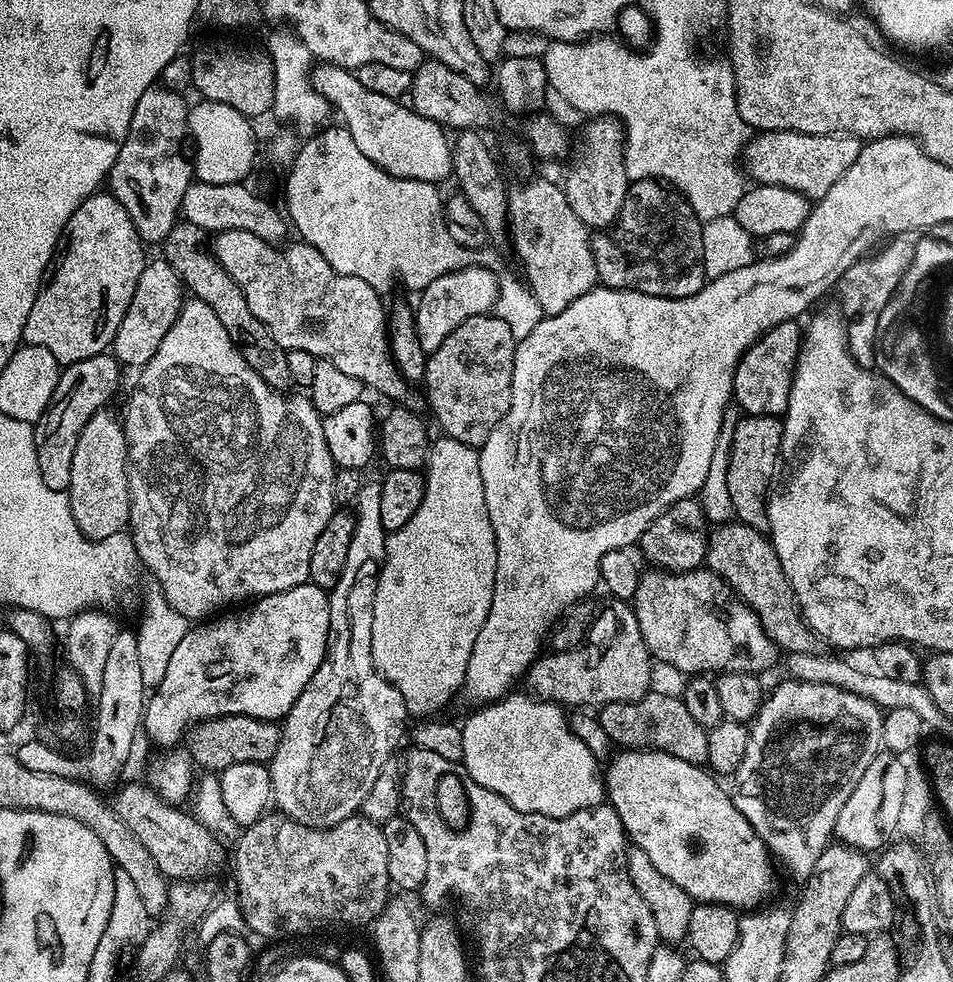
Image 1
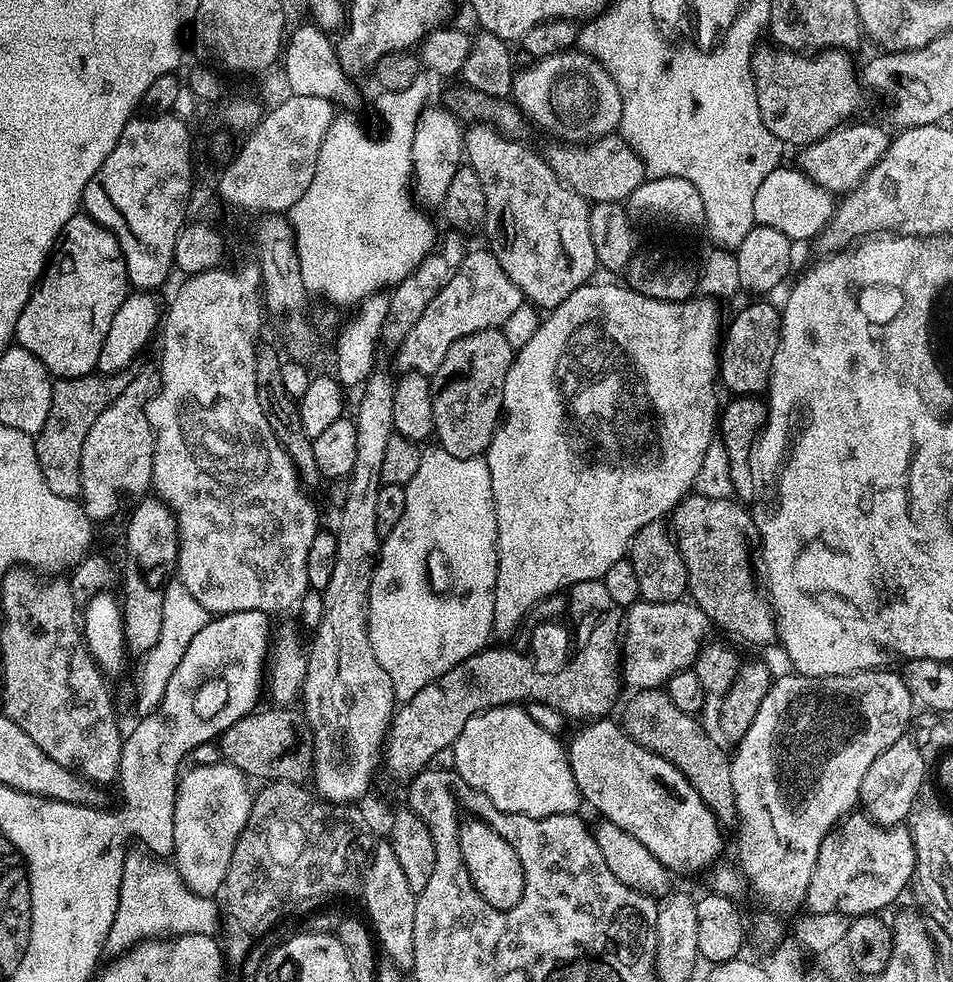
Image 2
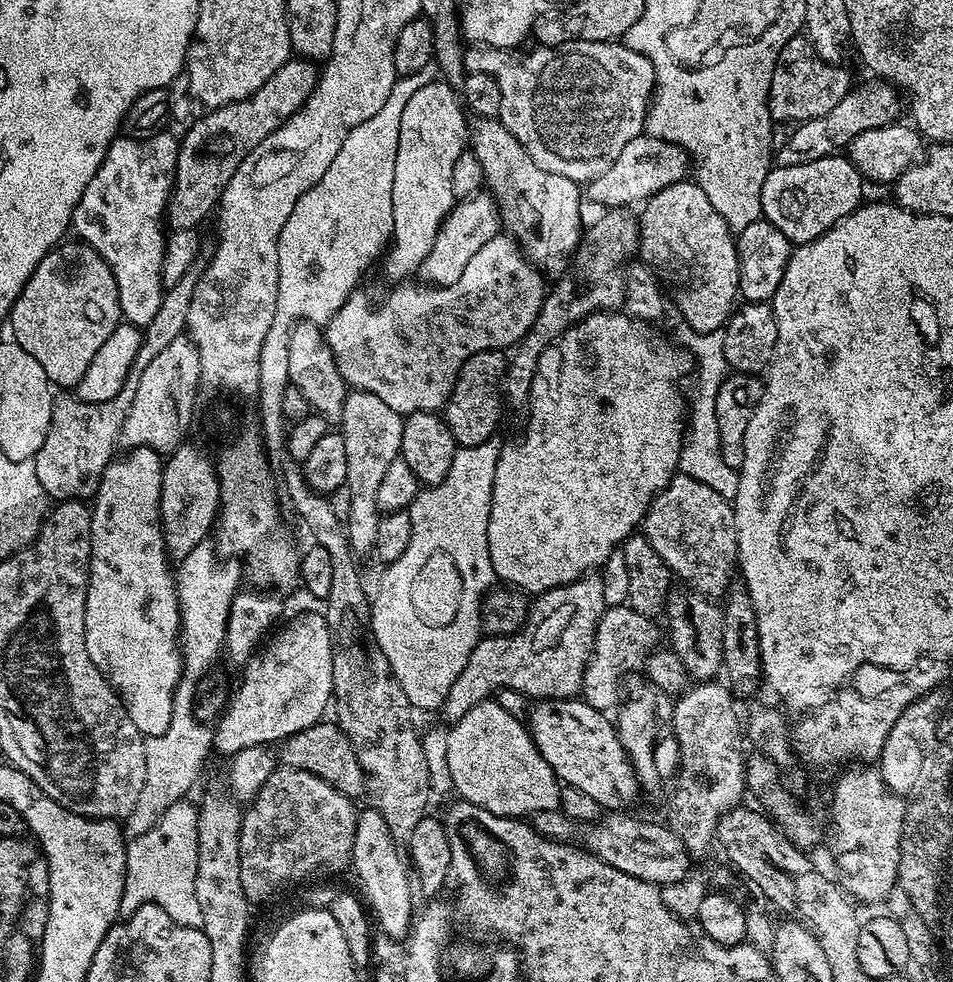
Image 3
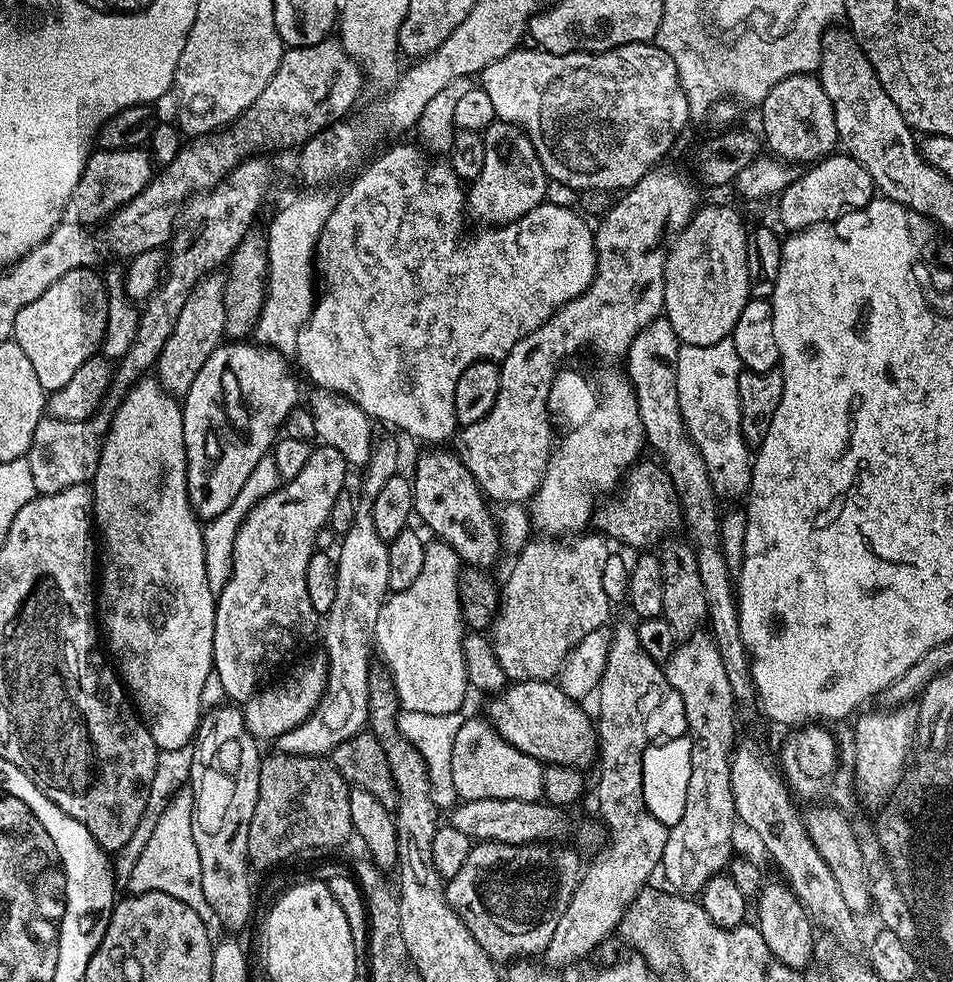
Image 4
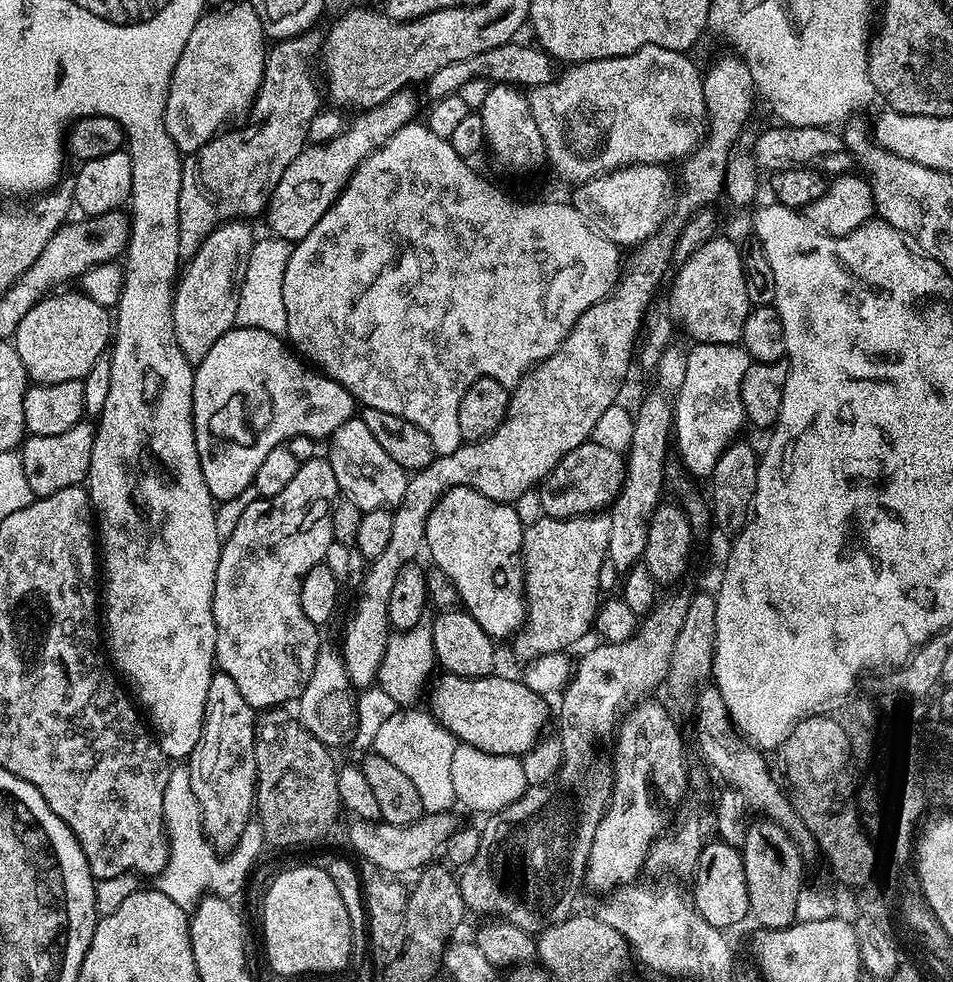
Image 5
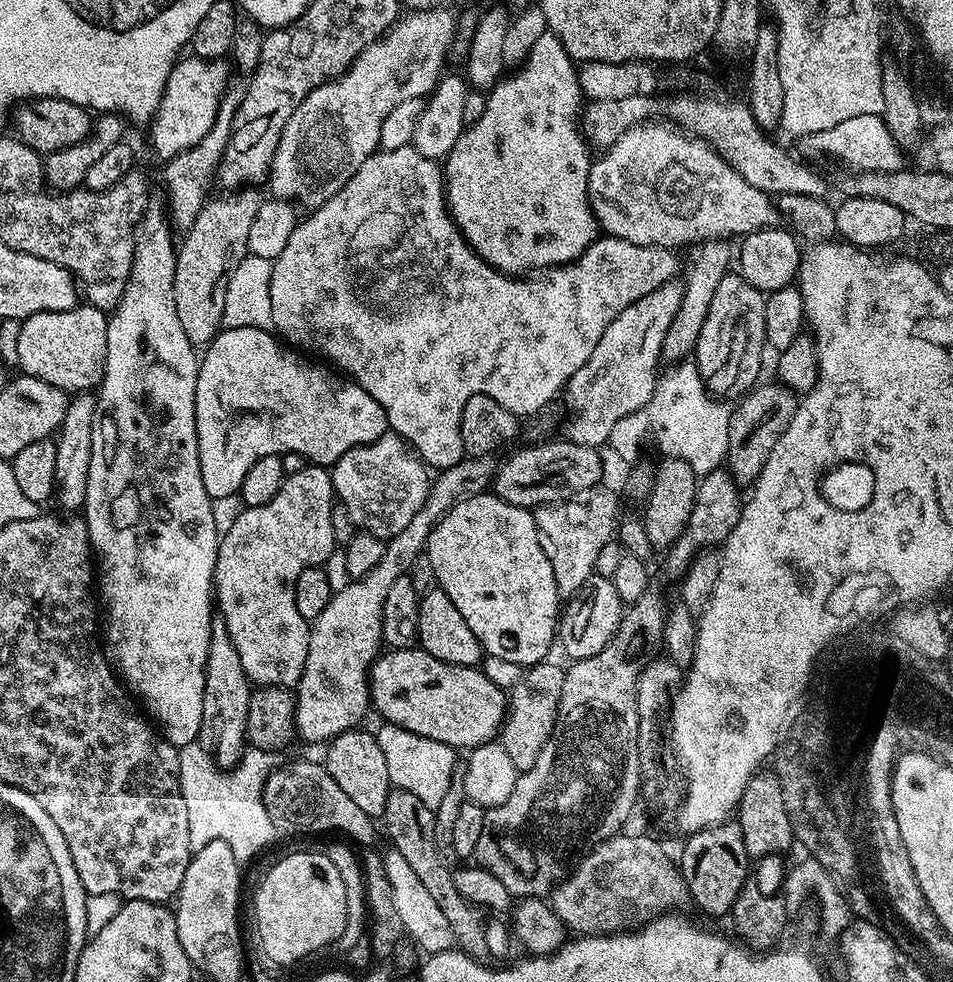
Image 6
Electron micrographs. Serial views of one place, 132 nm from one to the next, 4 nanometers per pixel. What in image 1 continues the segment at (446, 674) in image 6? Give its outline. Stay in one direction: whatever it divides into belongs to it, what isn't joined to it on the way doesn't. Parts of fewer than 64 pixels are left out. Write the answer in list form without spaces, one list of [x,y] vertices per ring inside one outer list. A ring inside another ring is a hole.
[[[620,750],[607,761],[603,777],[607,803],[612,805],[618,818],[622,818],[629,841],[646,850],[650,862],[654,862],[670,882],[682,886],[694,902],[756,910],[771,901],[768,899],[776,888],[776,872],[772,869],[774,857],[762,838],[758,838],[754,826],[746,822],[735,799],[720,789],[720,780],[707,767],[682,762],[682,758],[674,758],[665,752]]]

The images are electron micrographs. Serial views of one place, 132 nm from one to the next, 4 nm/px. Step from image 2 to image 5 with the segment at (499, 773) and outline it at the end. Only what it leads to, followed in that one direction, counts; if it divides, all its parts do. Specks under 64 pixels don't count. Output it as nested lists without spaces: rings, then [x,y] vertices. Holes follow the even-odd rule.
[[[457,743],[454,758],[450,758],[450,779],[454,782],[456,804],[469,808],[472,812],[484,812],[483,814],[497,812],[510,806],[510,802],[518,802],[518,798],[522,798],[530,786],[526,782],[519,756],[486,754],[486,750],[478,750],[462,743]]]

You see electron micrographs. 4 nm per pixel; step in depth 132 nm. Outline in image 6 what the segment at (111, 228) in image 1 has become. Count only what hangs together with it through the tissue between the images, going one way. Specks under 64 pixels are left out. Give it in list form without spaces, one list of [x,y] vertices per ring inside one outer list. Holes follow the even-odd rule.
[[[91,306],[27,316],[18,334],[19,371],[26,376],[42,378],[42,382],[50,382],[50,386],[58,386],[69,394],[93,391],[104,378],[107,329],[106,313]]]

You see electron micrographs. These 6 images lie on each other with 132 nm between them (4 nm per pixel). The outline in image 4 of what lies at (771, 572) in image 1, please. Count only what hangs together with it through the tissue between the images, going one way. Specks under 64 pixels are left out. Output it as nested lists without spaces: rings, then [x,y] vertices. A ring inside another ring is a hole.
[[[644,458],[633,464],[625,472],[622,483],[615,489],[611,497],[613,500],[609,504],[601,503],[594,512],[594,524],[595,527],[601,528],[597,528],[601,533],[607,534],[613,541],[616,539],[629,544],[630,547],[636,548],[635,550],[659,545],[665,538],[679,533],[676,531],[681,531],[684,523],[680,499],[668,472],[663,464],[652,460]]]

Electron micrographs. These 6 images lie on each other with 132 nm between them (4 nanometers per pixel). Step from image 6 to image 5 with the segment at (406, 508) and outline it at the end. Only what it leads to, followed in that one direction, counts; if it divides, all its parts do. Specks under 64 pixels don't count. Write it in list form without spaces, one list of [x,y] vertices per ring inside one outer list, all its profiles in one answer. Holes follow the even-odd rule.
[[[352,417],[335,429],[328,438],[326,459],[331,464],[335,481],[343,495],[351,498],[363,512],[372,509],[395,508],[400,504],[408,485],[408,474],[396,464],[371,435],[366,424],[358,417]]]

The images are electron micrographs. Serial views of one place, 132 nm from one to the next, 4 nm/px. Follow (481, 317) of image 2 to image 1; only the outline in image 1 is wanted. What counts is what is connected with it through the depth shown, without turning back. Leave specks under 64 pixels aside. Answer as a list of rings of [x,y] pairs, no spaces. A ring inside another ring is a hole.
[[[467,268],[450,274],[442,274],[442,278],[434,278],[430,286],[426,286],[419,293],[420,301],[415,301],[416,329],[418,330],[418,342],[422,342],[422,350],[431,353],[446,342],[446,338],[466,318],[486,316],[493,311],[499,294],[498,277],[490,274],[490,270],[481,268]]]

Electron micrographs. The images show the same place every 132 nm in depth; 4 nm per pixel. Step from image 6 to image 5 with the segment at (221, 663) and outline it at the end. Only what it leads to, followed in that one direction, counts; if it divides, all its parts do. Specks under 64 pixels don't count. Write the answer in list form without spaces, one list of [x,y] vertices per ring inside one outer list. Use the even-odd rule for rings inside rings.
[[[216,670],[210,678],[210,690],[206,690],[206,706],[204,707],[204,725],[198,738],[198,746],[186,761],[190,774],[190,786],[200,806],[200,823],[204,826],[204,835],[217,850],[233,848],[254,816],[256,802],[256,759],[254,758],[254,730],[256,729],[257,713],[238,694],[238,686],[230,674]]]

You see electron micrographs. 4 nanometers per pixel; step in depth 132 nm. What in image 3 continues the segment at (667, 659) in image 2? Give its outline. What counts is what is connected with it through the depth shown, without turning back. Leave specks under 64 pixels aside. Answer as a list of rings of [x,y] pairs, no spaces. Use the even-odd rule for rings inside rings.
[[[627,604],[607,607],[600,619],[592,644],[591,658],[584,671],[581,697],[588,705],[603,712],[615,709],[622,698],[624,681],[622,678],[639,673],[648,661],[649,656],[659,647],[662,630],[653,617],[638,614]]]

